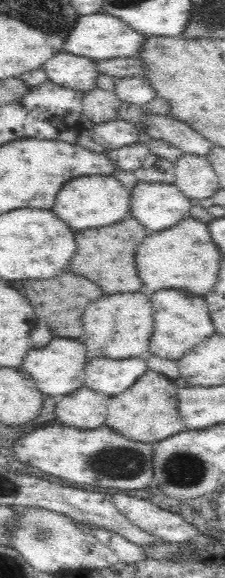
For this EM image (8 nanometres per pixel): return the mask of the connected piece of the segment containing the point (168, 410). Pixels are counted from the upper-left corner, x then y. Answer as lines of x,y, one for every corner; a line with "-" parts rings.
147,371
129,390
109,398
105,425
123,437
147,444
154,444
173,434
185,431
185,423
177,412
176,387
172,379
155,371

